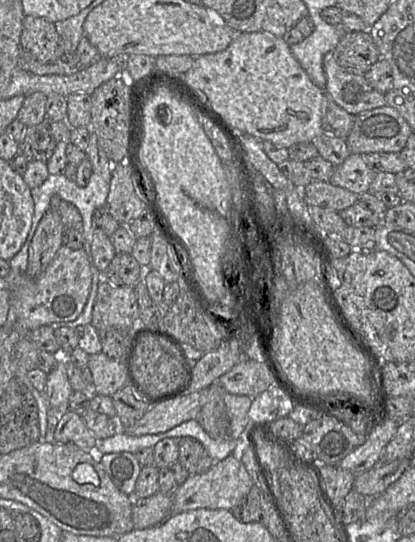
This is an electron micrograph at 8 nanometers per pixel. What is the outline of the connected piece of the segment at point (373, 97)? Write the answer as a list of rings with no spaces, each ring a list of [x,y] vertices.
[[[333,51],[323,59],[326,76],[325,93],[352,115],[386,105],[385,94],[373,89],[364,75],[344,71],[336,62]]]

